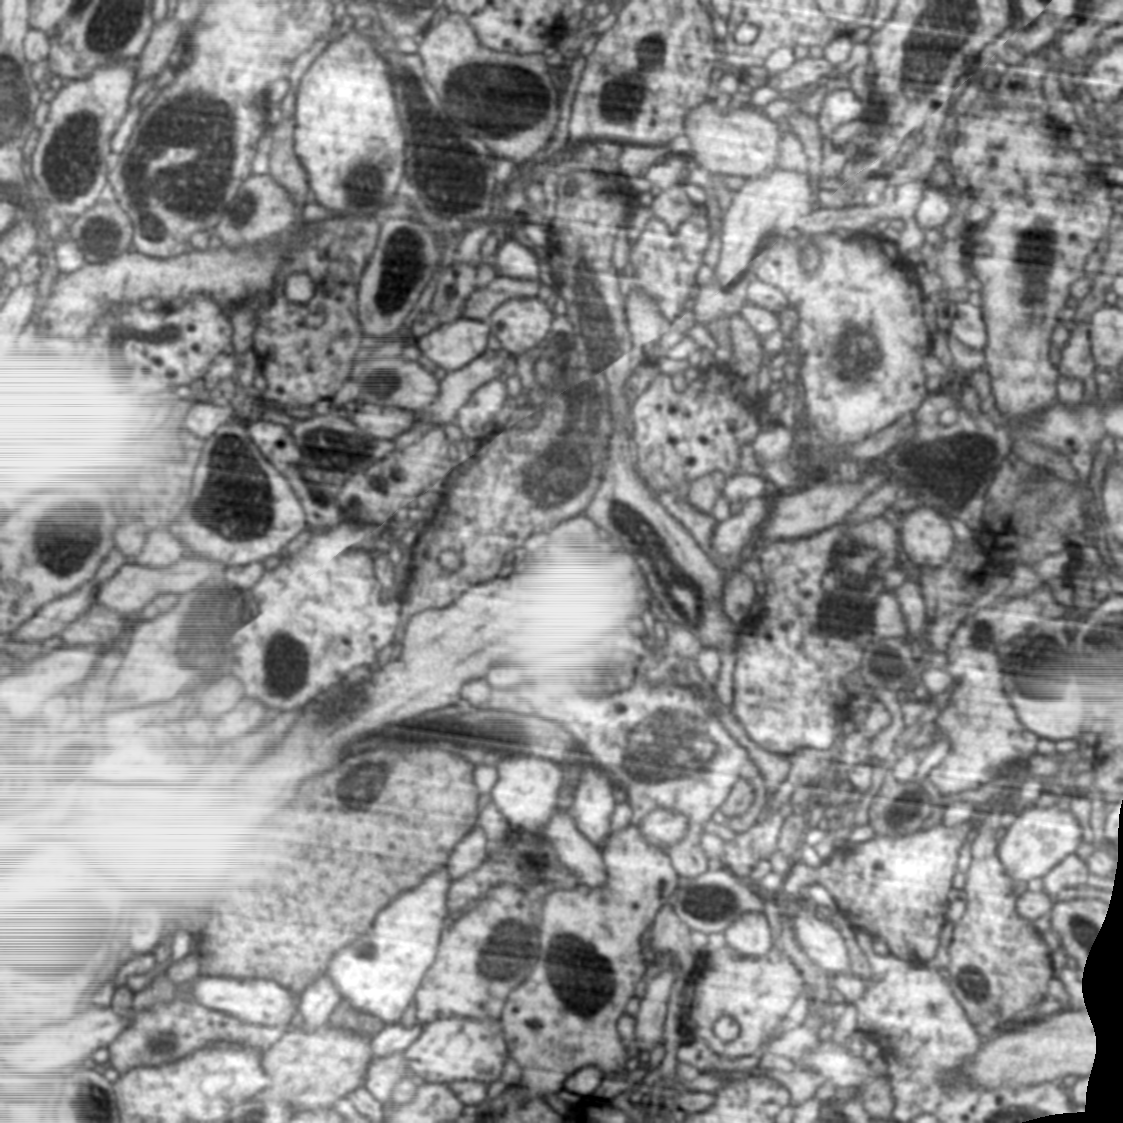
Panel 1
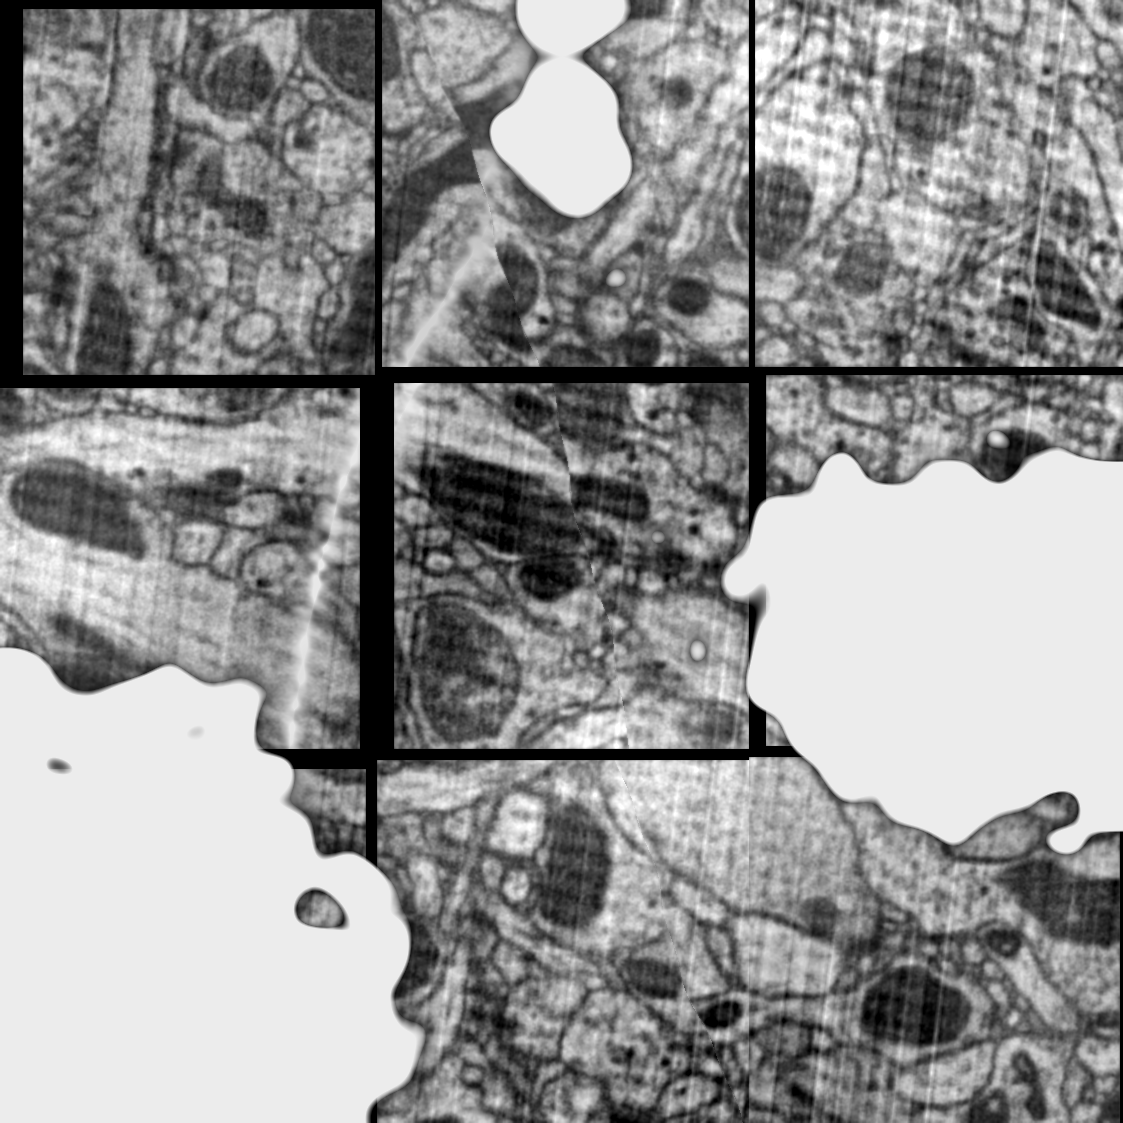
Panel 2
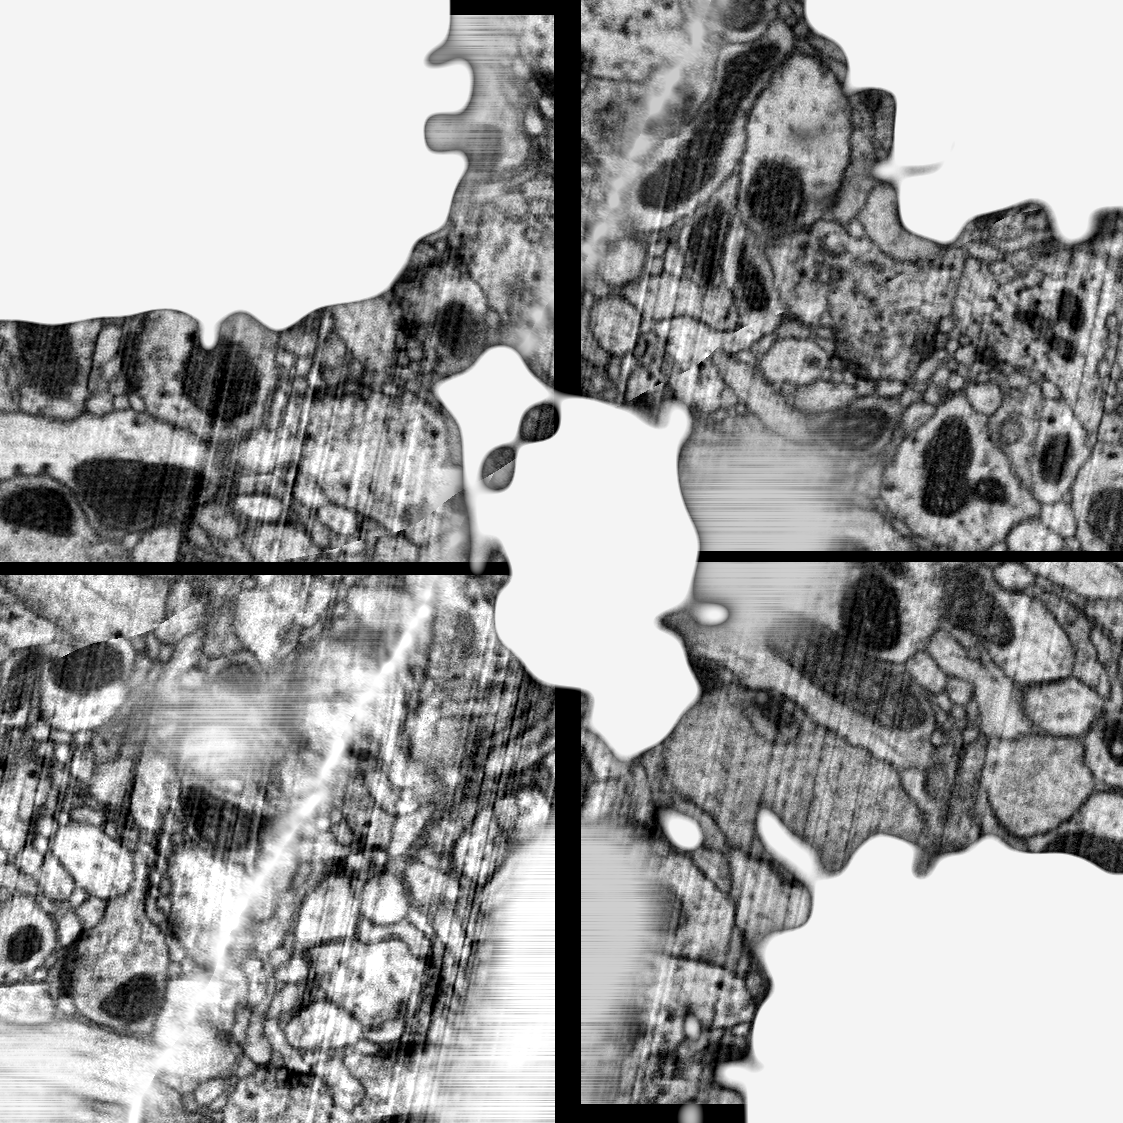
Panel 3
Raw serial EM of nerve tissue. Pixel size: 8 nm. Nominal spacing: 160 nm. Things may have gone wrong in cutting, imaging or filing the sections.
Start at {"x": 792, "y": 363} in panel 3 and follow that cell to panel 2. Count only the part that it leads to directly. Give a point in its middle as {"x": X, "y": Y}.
{"x": 773, "y": 354}

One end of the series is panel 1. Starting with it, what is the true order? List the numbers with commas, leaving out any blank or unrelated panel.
1, 3, 2

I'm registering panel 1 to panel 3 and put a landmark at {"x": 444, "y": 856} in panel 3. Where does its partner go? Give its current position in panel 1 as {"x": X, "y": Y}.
{"x": 684, "y": 876}

